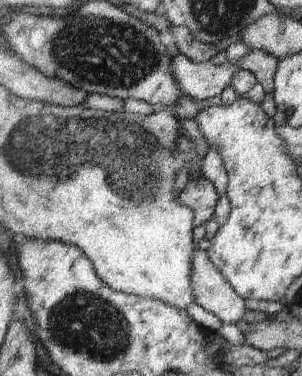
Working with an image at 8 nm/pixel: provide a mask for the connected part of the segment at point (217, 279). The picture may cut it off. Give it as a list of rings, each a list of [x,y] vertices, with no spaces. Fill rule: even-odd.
[[[196,248],[191,252],[191,292],[195,303],[221,323],[235,325],[246,310],[244,301],[206,257],[203,250]]]

